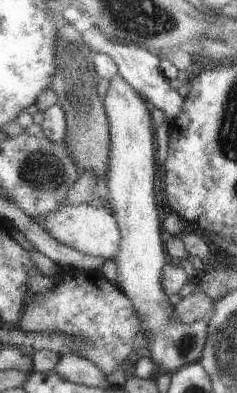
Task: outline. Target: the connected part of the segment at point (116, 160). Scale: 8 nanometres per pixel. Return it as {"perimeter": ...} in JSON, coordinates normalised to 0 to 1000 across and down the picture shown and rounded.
{"perimeter":[[[506,191],[485,193],[468,204],[468,216],[439,254],[443,272],[451,280],[460,328],[468,331],[468,384],[460,387],[460,430],[443,448],[443,461],[451,468],[451,504],[443,504],[443,517],[456,522],[489,552],[494,565],[511,585],[511,618],[498,646],[481,656],[481,669],[494,679],[494,710],[502,715],[506,738],[523,748],[553,758],[557,774],[570,779],[578,796],[595,804],[595,822],[603,824],[603,837],[620,840],[620,858],[629,860],[624,891],[637,898],[633,911],[641,919],[688,936],[696,947],[738,949],[759,939],[772,939],[785,929],[806,929],[810,924],[840,921],[844,908],[857,906],[861,878],[873,875],[878,865],[878,827],[890,812],[886,799],[869,802],[852,814],[814,822],[764,822],[738,809],[738,779],[709,774],[709,748],[688,730],[688,687],[700,682],[700,641],[696,613],[684,611],[684,565],[675,565],[675,539],[667,539],[667,524],[658,524],[658,478],[650,478],[650,453],[658,453],[658,351],[650,351],[650,316],[641,316],[641,295],[633,295],[633,275],[616,265],[616,254],[591,244],[578,229],[565,229]]]}

